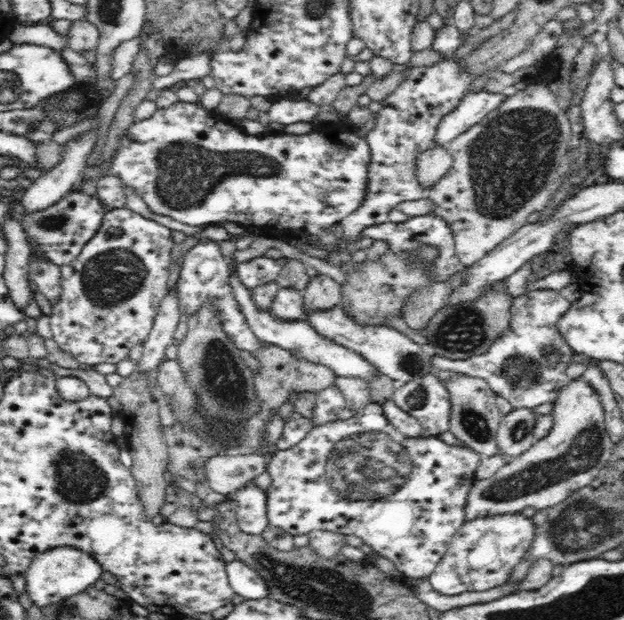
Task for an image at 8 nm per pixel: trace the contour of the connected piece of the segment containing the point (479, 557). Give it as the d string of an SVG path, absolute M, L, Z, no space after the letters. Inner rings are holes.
M520 513L477 517L466 521L449 542L448 550L435 571L427 577L441 595L460 595L467 591L487 591L507 583L513 567L531 547L536 525Z

